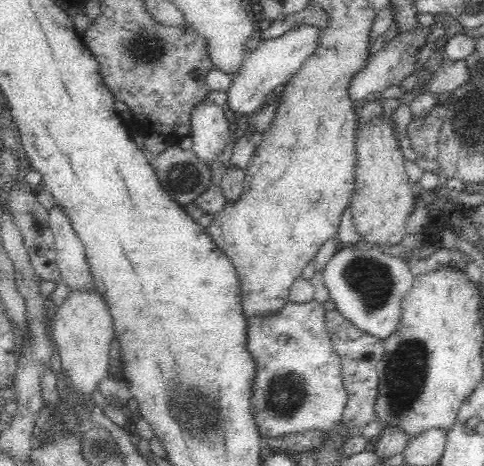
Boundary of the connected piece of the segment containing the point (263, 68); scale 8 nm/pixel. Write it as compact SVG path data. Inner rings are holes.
M298 24L286 30L282 36L275 39L263 40L256 50L250 50L244 60L244 68L232 80L227 90L227 102L234 116L239 116L239 121L256 112L263 104L273 97L273 90L282 82L288 81L300 68L309 56L312 56L318 44L321 30L311 24Z

